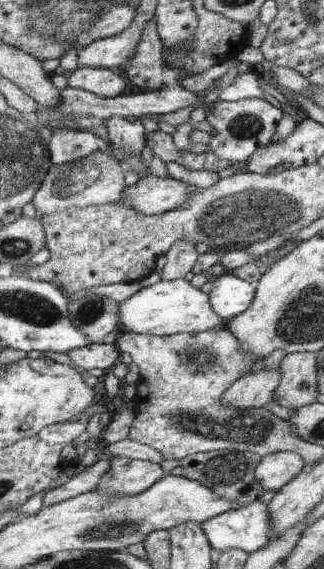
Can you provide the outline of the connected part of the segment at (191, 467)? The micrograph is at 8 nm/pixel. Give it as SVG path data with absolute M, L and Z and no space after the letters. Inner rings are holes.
M218 449L213 452L195 453L194 456L186 457L182 460L164 460L160 465L170 473L173 468L181 467L182 477L199 481L212 489L218 497L225 498L230 503L238 503L240 507L246 507L252 501L260 500L265 490L256 480L255 471L262 458L257 453L251 451L238 451L230 449Z

